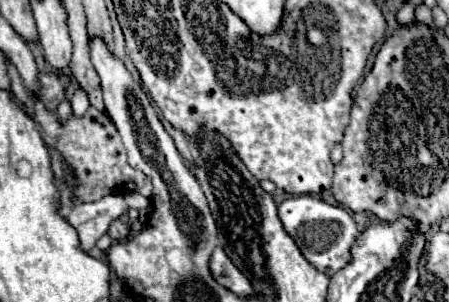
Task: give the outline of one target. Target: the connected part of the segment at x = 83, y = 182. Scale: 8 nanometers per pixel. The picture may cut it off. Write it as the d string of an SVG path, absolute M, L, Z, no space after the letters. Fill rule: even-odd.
M34 99L32 103L36 109L36 119L42 123L44 131L56 139L56 149L76 173L80 201L98 201L106 197L106 193L116 195L120 187L126 187L126 183L130 181L130 165L126 159L126 149L108 115L100 113L98 109L88 109L82 119L72 117L66 125L60 125L56 115L46 111L40 101Z

